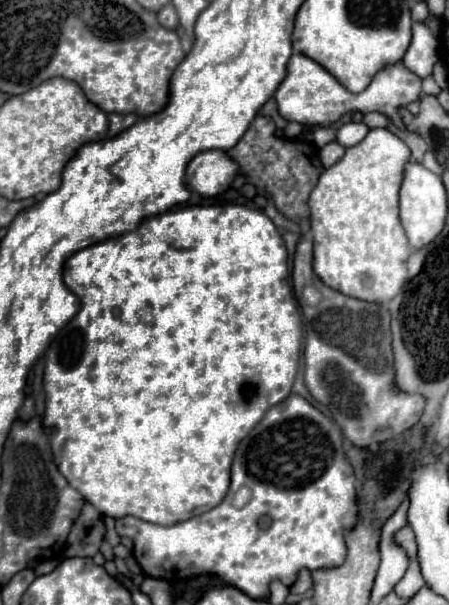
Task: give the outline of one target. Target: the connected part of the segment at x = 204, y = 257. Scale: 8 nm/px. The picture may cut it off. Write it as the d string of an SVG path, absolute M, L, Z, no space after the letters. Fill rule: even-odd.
M214 203L211 205L186 205L179 209L166 211L166 213L160 213L160 215L152 215L152 217L146 217L138 227L134 227L132 231L126 231L118 237L112 237L112 239L106 239L102 243L96 243L96 245L90 245L78 253L74 253L66 265L64 265L64 283L68 285L68 289L80 299L80 311L76 313L76 317L72 317L72 321L68 325L64 325L64 329L60 329L60 333L54 337L52 345L48 347L46 351L46 365L44 367L44 391L46 391L46 413L44 413L44 429L48 431L50 435L50 447L52 447L52 453L54 453L54 461L60 469L60 473L64 473L64 477L68 479L68 483L86 499L90 501L92 505L96 505L96 509L102 513L102 515L108 515L108 517L126 517L126 515L132 515L132 517L138 517L138 519L144 519L144 521L150 521L150 523L156 523L156 525L174 525L174 523L180 523L180 521L186 521L194 515L200 515L212 507L216 507L228 493L228 487L230 487L230 465L232 465L232 459L234 459L234 453L238 449L238 443L252 431L252 427L264 417L264 413L284 401L284 397L290 395L290 389L292 389L292 383L294 383L294 377L296 377L296 371L298 371L298 357L300 357L300 341L302 341L302 317L300 311L298 311L298 303L294 299L294 293L292 293L292 287L288 283L288 253L286 253L286 245L284 245L284 239L282 235L278 233L278 229L274 227L274 223L268 219L262 210L252 207L242 207L242 205L235 203Z

